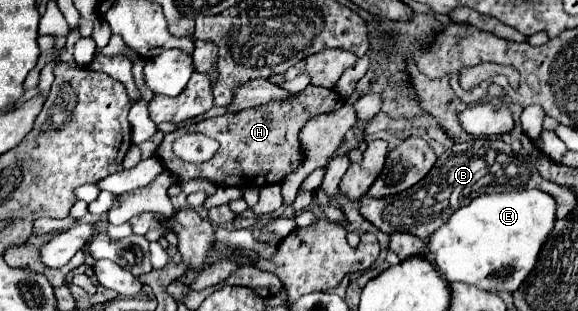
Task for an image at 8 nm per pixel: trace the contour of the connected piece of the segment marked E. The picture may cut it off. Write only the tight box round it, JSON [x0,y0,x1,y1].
[429,190,557,292]

